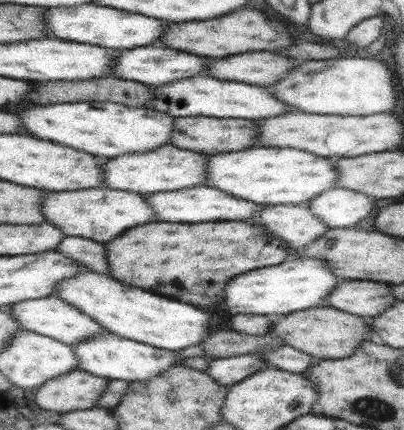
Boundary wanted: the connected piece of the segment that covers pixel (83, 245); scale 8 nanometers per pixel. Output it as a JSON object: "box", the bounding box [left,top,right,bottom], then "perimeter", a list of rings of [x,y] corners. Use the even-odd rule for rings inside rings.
{"box":[59,236,108,274],"perimeter":[[[67,236],[59,244],[59,252],[63,252],[67,258],[73,260],[77,265],[83,266],[85,270],[108,274],[107,260],[105,260],[104,244],[87,240],[80,236]]]}

